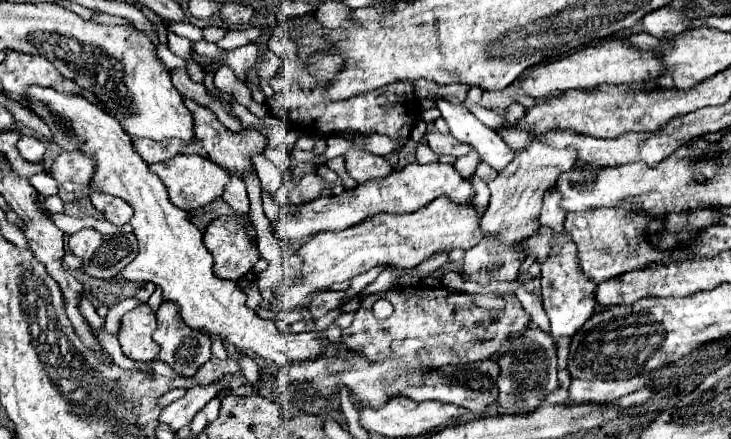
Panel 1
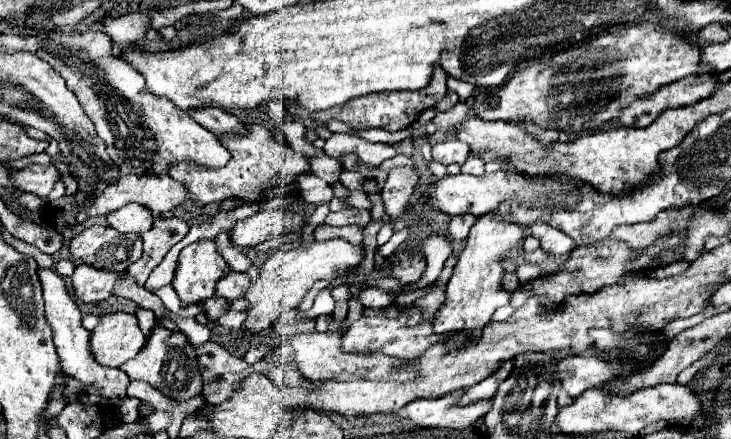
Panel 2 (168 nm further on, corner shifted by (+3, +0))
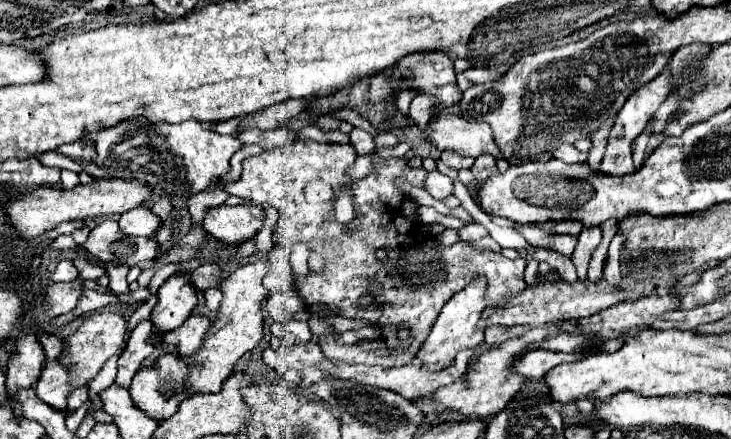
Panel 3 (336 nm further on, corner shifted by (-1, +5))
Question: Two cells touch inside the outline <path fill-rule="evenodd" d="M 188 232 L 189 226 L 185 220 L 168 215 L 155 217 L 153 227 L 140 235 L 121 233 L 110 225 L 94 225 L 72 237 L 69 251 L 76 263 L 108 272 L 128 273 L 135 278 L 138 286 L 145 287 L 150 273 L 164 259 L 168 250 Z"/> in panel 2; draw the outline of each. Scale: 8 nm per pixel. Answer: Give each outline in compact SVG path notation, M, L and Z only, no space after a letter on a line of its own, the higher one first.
M174 216L155 217L153 227L140 233L143 241L143 253L134 264L128 267L127 273L133 276L138 286L145 287L150 273L164 259L168 250L178 244L189 232L185 220Z
M94 225L85 228L83 232L72 237L69 245L69 251L76 263L123 274L127 273L128 267L139 260L143 253L143 241L140 235L118 232L110 225Z

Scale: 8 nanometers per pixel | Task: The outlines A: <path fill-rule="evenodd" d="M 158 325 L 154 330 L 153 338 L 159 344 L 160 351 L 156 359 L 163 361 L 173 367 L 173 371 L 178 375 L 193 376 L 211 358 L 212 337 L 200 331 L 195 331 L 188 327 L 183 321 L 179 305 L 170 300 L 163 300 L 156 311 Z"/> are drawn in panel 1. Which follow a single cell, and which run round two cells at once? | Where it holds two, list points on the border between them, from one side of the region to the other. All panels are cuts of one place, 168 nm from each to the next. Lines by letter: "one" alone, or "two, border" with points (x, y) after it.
A: one

